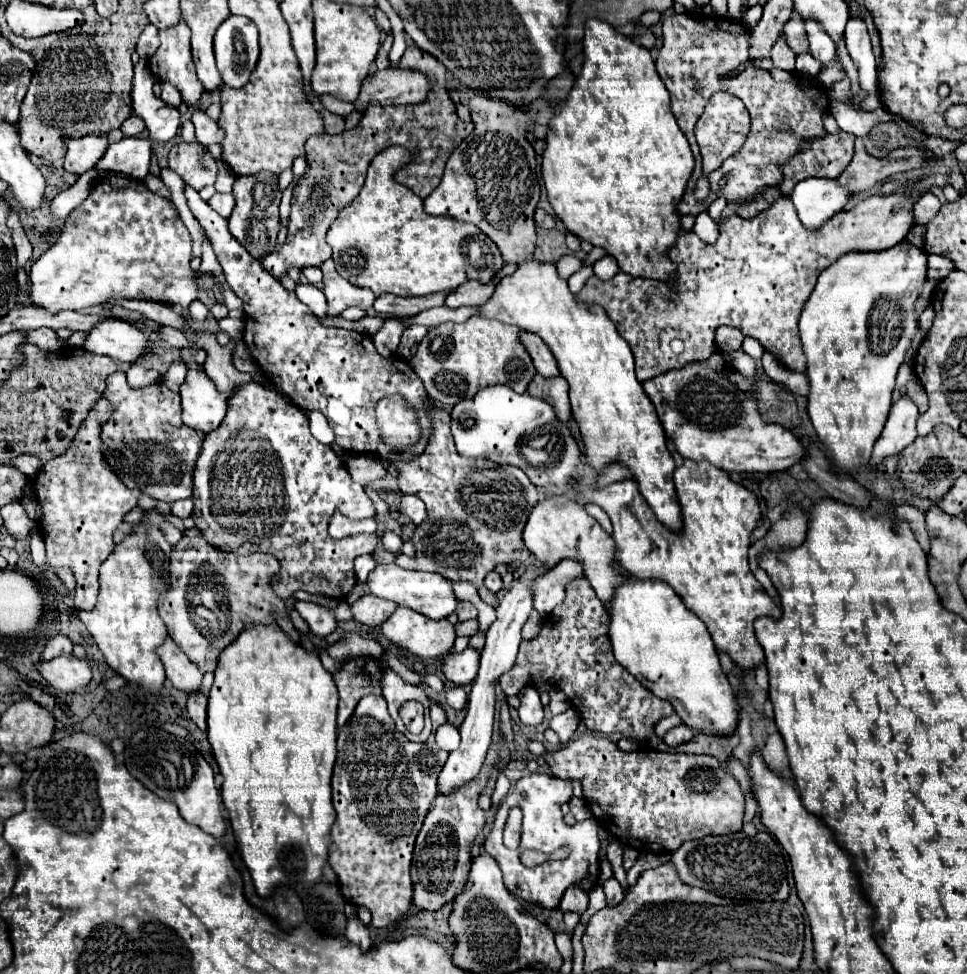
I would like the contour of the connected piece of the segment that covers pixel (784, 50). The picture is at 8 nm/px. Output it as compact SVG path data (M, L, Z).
M781 35L781 37L779 37L779 41L775 43L773 53L775 53L773 63L775 63L775 67L777 67L777 69L793 71L793 65L795 65L795 53L787 47L787 43L785 43L785 37L783 37L783 35Z

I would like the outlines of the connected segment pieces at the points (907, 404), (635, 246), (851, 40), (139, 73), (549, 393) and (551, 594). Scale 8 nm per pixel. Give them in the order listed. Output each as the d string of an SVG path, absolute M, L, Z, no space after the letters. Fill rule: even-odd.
M903 395L889 411L889 419L885 423L885 429L883 429L879 441L875 443L873 455L869 459L869 467L873 467L873 469L881 467L881 463L887 457L899 455L907 445L911 445L915 441L917 417L919 417L917 405L913 401L909 401L907 395Z
M589 19L585 25L583 53L585 63L581 75L547 127L543 181L549 203L569 233L605 249L615 257L621 271L633 277L673 283L677 269L669 259L669 247L675 245L681 229L677 203L693 173L693 153L671 113L669 93L647 49L619 35L605 21Z
M851 15L845 29L845 45L851 59L859 67L859 83L863 93L877 93L877 65L871 49L867 25L861 17Z
M139 59L134 66L133 78L133 111L139 115L147 129L149 129L149 141L171 141L177 135L179 129L179 111L177 107L167 105L163 99L153 95L150 80L155 77L149 70L147 60Z
M537 373L533 377L533 381L529 383L527 391L531 395L539 395L547 403L551 403L553 409L557 411L559 419L569 419L571 417L571 405L569 405L569 397L567 397L567 381L563 377L545 379Z
M561 561L555 569L549 569L545 575L537 577L531 585L533 607L545 617L565 599L565 585L577 577L583 577L581 563Z

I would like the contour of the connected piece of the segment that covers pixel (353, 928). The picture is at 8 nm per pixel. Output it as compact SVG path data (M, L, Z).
M351 917L347 921L347 929L345 929L345 937L349 937L351 943L357 943L363 951L367 951L371 947L371 939L369 939L369 929L359 921L359 917Z

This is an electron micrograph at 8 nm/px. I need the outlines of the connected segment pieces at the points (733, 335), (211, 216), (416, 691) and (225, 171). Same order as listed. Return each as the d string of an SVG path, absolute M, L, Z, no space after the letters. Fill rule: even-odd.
M719 327L715 333L715 341L719 351L737 351L743 343L743 333L733 327Z
M185 185L185 197L193 217L207 233L207 239L225 271L227 283L243 301L243 341L251 357L257 361L257 365L261 365L275 387L299 408L321 411L335 431L335 443L343 447L345 452L368 452L367 455L375 455L389 462L396 458L410 461L423 453L432 423L429 421L429 411L425 409L427 391L411 365L403 357L381 357L373 347L371 337L363 333L327 329L319 325L317 317L305 303L297 299L295 291L287 291L279 279L261 267L259 259L251 257L247 249L235 241L235 237L229 233L225 217L217 215L189 185ZM393 393L403 395L407 403L413 405L415 413L420 415L421 425L421 437L413 449L396 454L391 446L381 441L375 419L377 401Z
M385 669L383 671L383 679L381 679L381 687L383 687L383 697L387 699L389 705L389 713L393 717L393 721L397 723L397 729L405 735L409 735L409 731L405 729L401 717L399 717L399 707L407 701L419 701L425 709L429 707L429 699L423 687L419 685L411 685L407 681L403 681L393 669Z
M219 161L219 175L215 181L215 189L221 193L231 193L233 183L235 183L235 173L223 161Z

